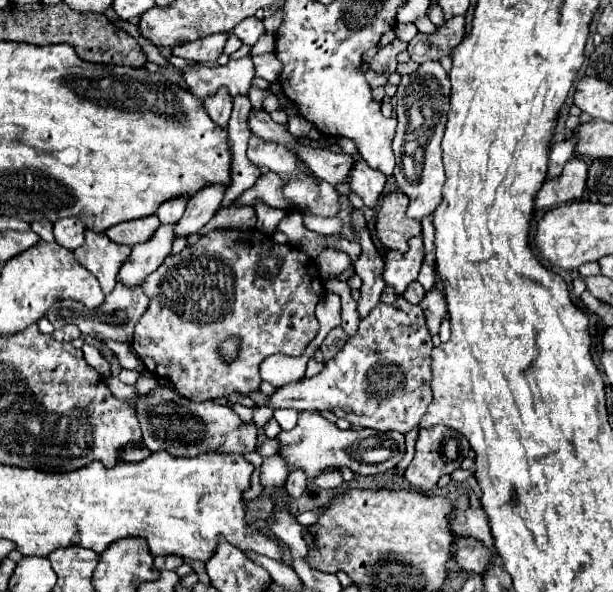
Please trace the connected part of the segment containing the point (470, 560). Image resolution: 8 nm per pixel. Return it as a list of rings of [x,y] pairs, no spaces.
[[[456,536],[454,538],[454,552],[452,558],[458,562],[460,568],[464,568],[466,572],[484,572],[488,560],[492,560],[494,552],[490,548],[486,548],[484,544],[480,544],[474,538],[466,538],[466,536]]]

